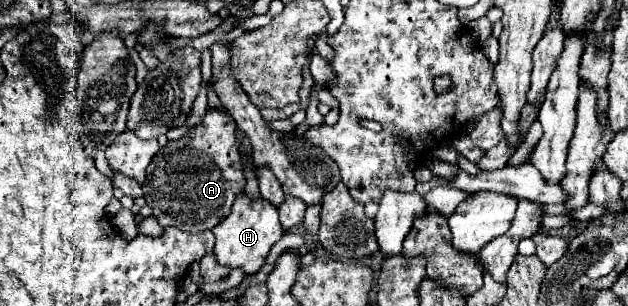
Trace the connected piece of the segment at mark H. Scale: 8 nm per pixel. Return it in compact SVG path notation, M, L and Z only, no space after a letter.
M240 195L230 215L220 225L216 225L212 231L216 235L216 247L214 247L216 261L230 269L242 269L244 275L256 275L266 263L270 249L284 235L284 229L278 221L278 209L272 207L264 199L252 201L248 195Z

